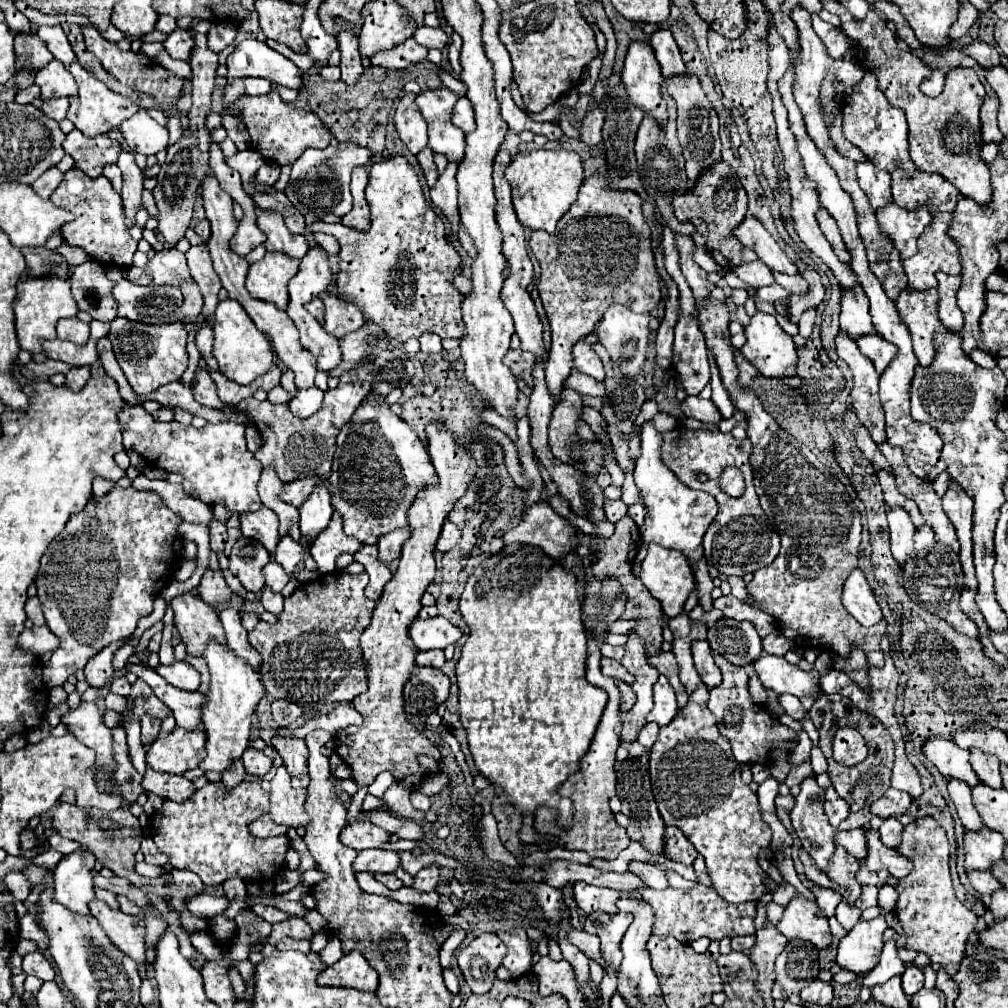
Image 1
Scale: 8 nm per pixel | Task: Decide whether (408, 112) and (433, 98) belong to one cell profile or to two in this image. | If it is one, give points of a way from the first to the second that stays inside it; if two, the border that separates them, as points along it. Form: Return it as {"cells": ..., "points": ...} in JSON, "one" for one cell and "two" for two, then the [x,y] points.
{"cells":"two","points":[[417,96],[415,98],[416,105],[418,106],[418,109],[422,112],[422,115],[426,118],[427,121],[427,134],[429,137],[429,146]]}

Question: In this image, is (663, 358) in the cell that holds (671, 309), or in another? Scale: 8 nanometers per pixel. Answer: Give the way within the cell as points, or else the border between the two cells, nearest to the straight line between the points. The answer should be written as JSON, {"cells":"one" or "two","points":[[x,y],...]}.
{"cells":"one","points":[[663,334]]}

